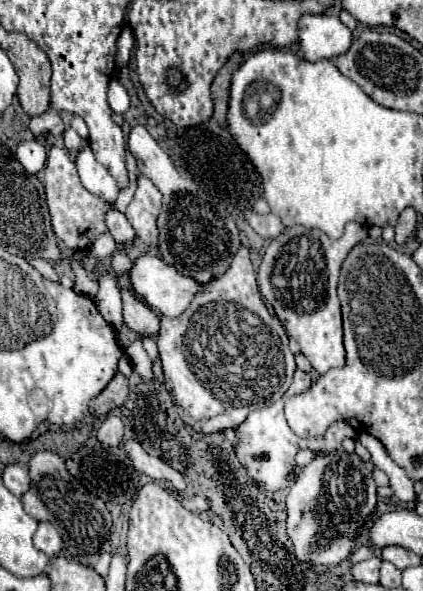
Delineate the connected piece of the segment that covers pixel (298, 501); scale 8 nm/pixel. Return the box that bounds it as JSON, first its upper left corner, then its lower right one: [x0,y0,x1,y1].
[287,449,377,565]

